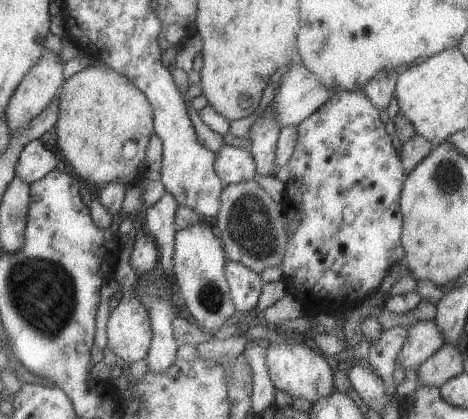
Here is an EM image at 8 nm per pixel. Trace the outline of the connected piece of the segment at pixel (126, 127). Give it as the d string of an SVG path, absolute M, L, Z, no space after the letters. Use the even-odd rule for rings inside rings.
M97 62L66 79L59 90L59 117L56 121L57 145L62 156L72 165L74 172L80 176L79 180L94 193L108 183L120 183L128 186L140 176L140 168L145 162L146 149L155 133L153 123L153 106L148 97L134 86L126 76L122 76L114 69L108 69ZM133 140L137 146L134 158L127 158L122 153L124 142Z

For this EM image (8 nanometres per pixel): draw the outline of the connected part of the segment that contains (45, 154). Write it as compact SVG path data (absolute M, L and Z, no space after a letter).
M32 139L23 146L18 157L16 177L31 185L46 176L47 172L56 169L57 164L58 158L44 146L40 139Z

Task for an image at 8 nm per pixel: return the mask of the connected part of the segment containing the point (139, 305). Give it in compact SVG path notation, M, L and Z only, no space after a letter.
M124 257L118 259L113 278L116 279L121 286L122 299L120 300L118 307L110 313L108 319L107 346L114 354L116 354L116 356L120 356L122 360L125 360L127 364L130 364L134 361L141 361L147 357L153 337L151 320L149 317L149 310L142 302L137 291L139 274L129 263L129 260Z

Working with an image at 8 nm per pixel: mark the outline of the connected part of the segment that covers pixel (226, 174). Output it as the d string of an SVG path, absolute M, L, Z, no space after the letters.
M224 145L216 154L215 169L226 185L252 180L257 174L252 153L230 145Z

